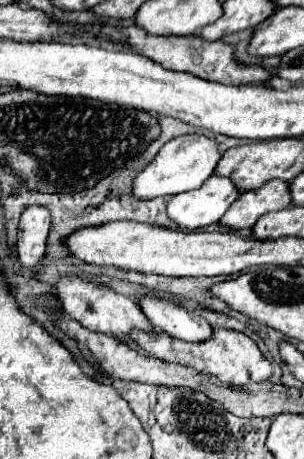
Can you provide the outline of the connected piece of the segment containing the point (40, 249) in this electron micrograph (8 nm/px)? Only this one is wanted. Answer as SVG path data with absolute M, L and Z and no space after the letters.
M32 205L22 213L18 229L18 259L24 271L32 271L44 257L46 237L50 231L50 213L46 207Z

